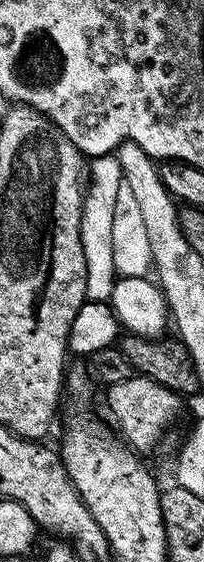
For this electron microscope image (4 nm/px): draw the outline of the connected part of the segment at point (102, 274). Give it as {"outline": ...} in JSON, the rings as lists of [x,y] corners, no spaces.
{"outline":[[[117,154],[99,155],[88,167],[88,190],[82,205],[82,244],[84,265],[88,269],[86,297],[89,302],[105,303],[113,297],[113,287],[119,278],[116,260],[112,257],[112,217],[116,217],[116,196],[124,186]]]}

